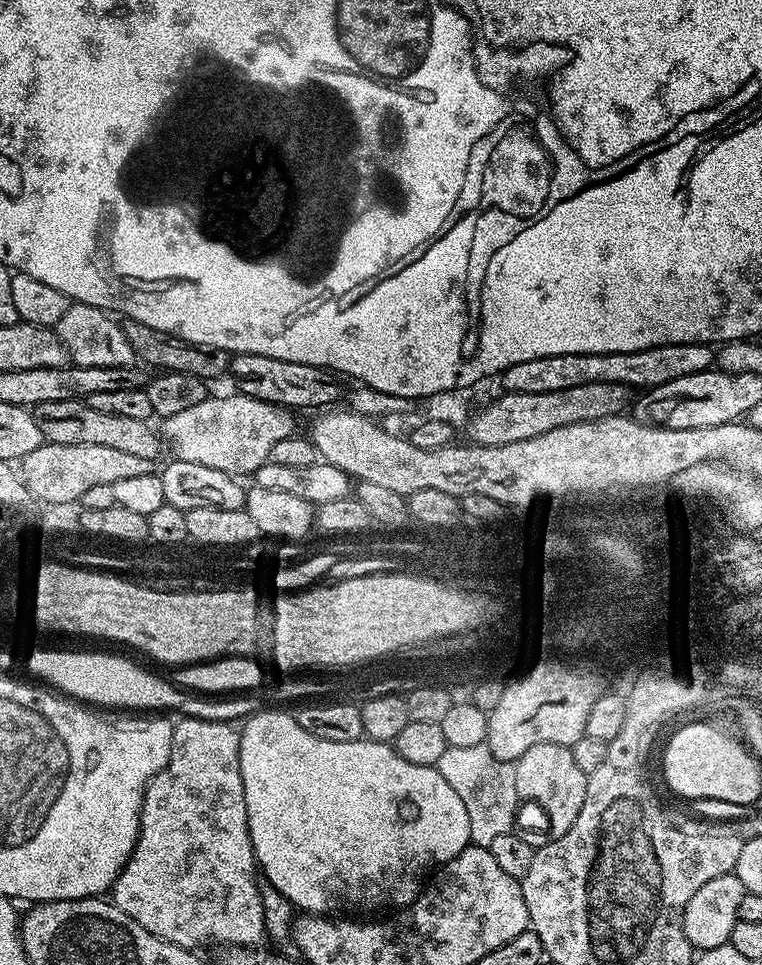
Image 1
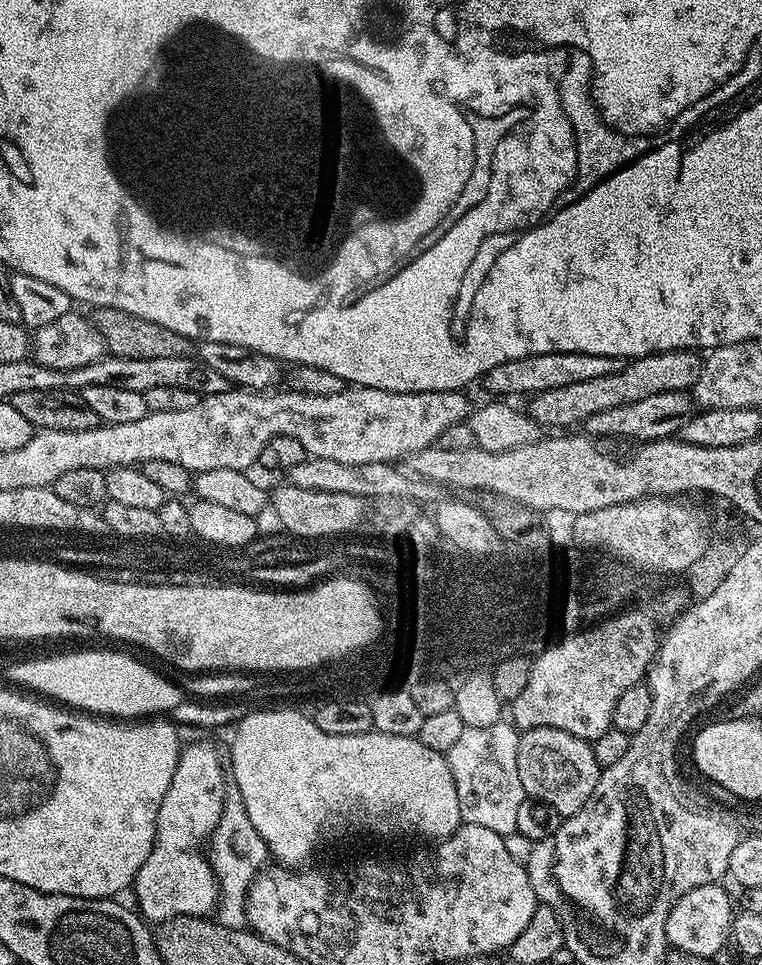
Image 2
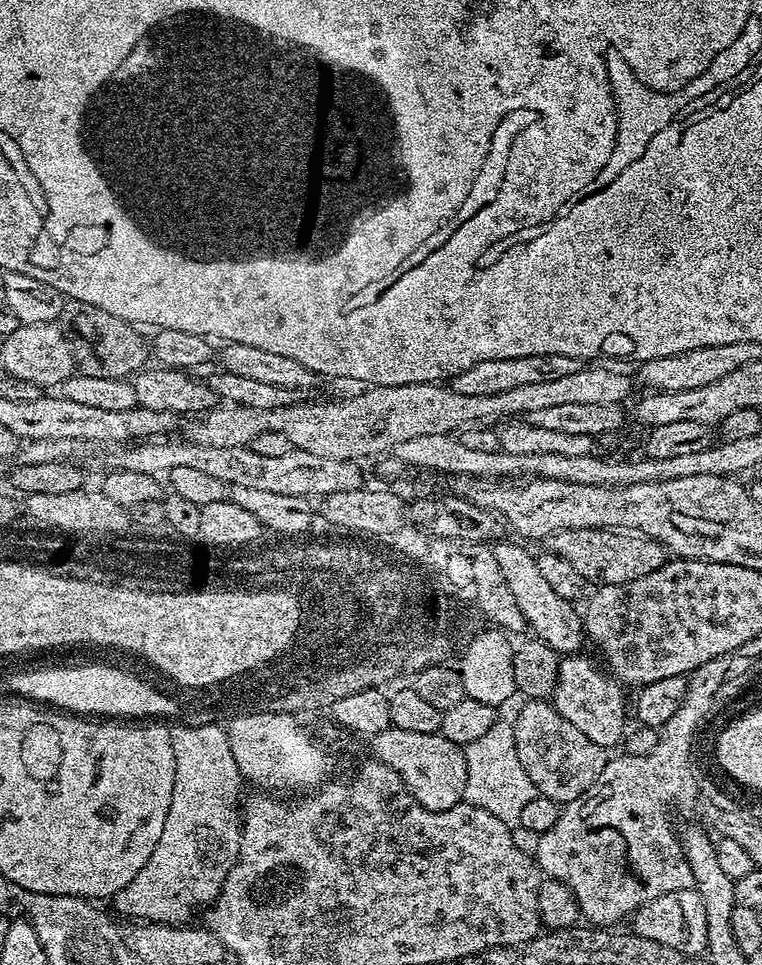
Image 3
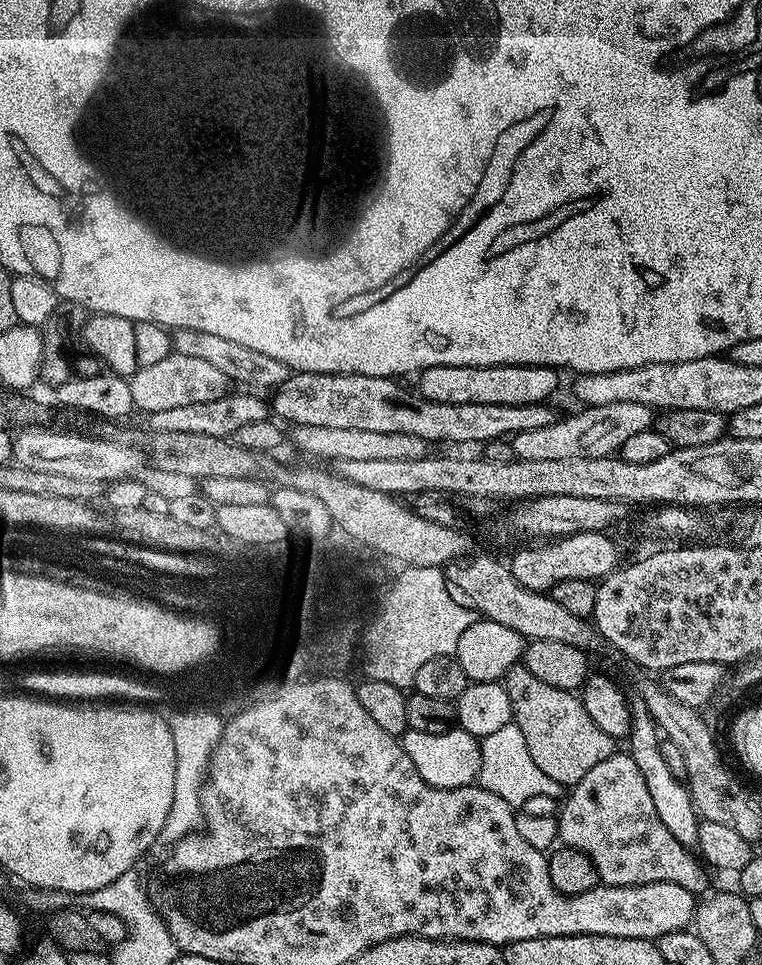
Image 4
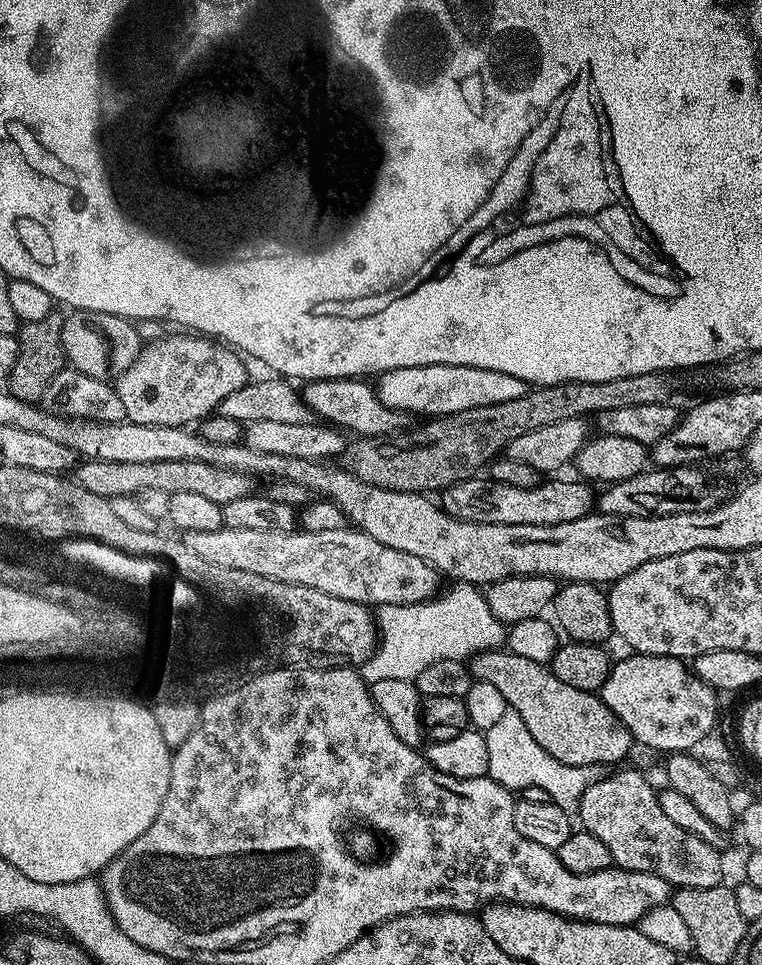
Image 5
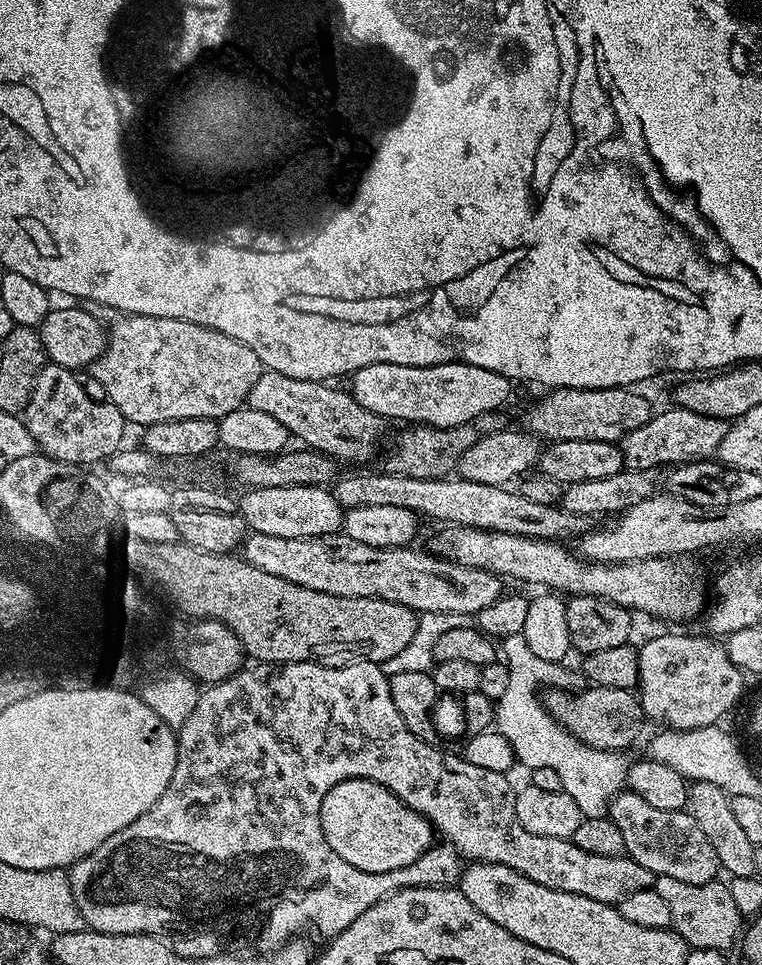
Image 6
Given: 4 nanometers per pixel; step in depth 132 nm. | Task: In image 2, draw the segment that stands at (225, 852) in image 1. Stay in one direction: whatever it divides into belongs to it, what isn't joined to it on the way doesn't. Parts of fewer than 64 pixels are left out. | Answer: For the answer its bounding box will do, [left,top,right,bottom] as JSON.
[134,740,226,922]

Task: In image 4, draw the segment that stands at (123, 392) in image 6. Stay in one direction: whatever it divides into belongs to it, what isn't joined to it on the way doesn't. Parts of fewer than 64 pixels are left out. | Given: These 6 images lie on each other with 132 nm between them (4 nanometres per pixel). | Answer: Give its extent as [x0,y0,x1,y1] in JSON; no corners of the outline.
[130,352,230,414]

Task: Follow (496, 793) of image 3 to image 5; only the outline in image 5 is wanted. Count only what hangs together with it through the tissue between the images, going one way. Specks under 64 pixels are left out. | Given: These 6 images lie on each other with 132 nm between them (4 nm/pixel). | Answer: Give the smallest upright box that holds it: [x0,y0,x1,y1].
[484,711,602,814]

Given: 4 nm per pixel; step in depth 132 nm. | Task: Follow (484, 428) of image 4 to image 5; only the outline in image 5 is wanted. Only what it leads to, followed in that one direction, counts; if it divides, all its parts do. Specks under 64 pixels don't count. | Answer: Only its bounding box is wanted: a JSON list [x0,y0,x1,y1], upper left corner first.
[302,378,414,438]

